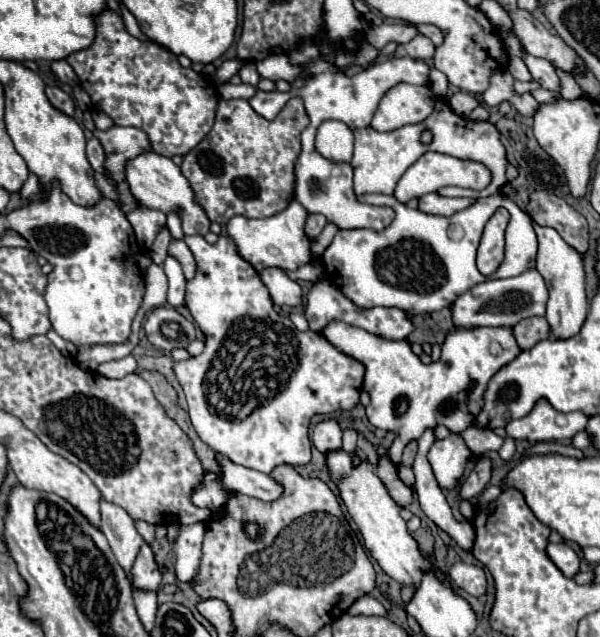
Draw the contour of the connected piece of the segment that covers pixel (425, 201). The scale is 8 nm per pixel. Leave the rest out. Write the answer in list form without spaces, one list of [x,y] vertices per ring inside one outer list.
[[[437,192],[425,194],[419,198],[419,210],[427,212],[427,214],[439,214],[439,216],[451,216],[459,210],[469,208],[471,204],[475,204],[475,200],[469,198],[445,198],[439,196]]]

